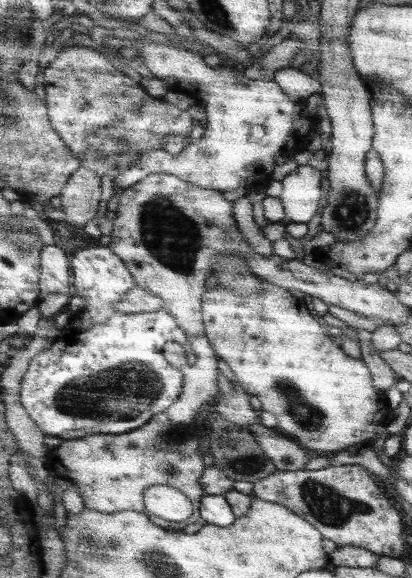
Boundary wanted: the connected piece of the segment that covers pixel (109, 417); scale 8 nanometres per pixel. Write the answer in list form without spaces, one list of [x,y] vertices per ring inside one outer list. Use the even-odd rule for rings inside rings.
[[[86,247],[82,251],[78,251],[72,259],[72,271],[74,271],[74,287],[76,287],[76,295],[80,299],[84,299],[84,309],[78,311],[78,313],[72,313],[72,319],[70,323],[58,333],[58,337],[54,339],[54,345],[42,353],[38,353],[38,357],[32,359],[32,365],[30,369],[26,371],[24,375],[24,389],[20,393],[20,403],[24,405],[24,409],[28,411],[28,415],[40,425],[40,429],[46,433],[46,435],[52,435],[52,437],[60,437],[62,441],[78,441],[78,439],[86,439],[86,437],[92,437],[92,435],[124,435],[124,433],[132,433],[140,427],[146,427],[154,415],[158,413],[164,413],[168,411],[176,401],[180,401],[180,395],[184,395],[182,387],[184,387],[184,377],[178,369],[170,367],[170,363],[164,359],[164,345],[166,343],[180,343],[180,347],[186,349],[186,355],[188,355],[188,361],[190,361],[190,367],[196,365],[198,357],[196,353],[192,351],[192,345],[190,345],[190,339],[188,339],[188,333],[184,331],[184,327],[180,327],[176,315],[172,315],[170,311],[162,309],[158,313],[124,313],[122,309],[118,309],[118,303],[124,299],[126,293],[130,293],[134,287],[136,287],[136,277],[130,273],[128,265],[124,263],[124,259],[120,255],[116,255],[110,247]]]

